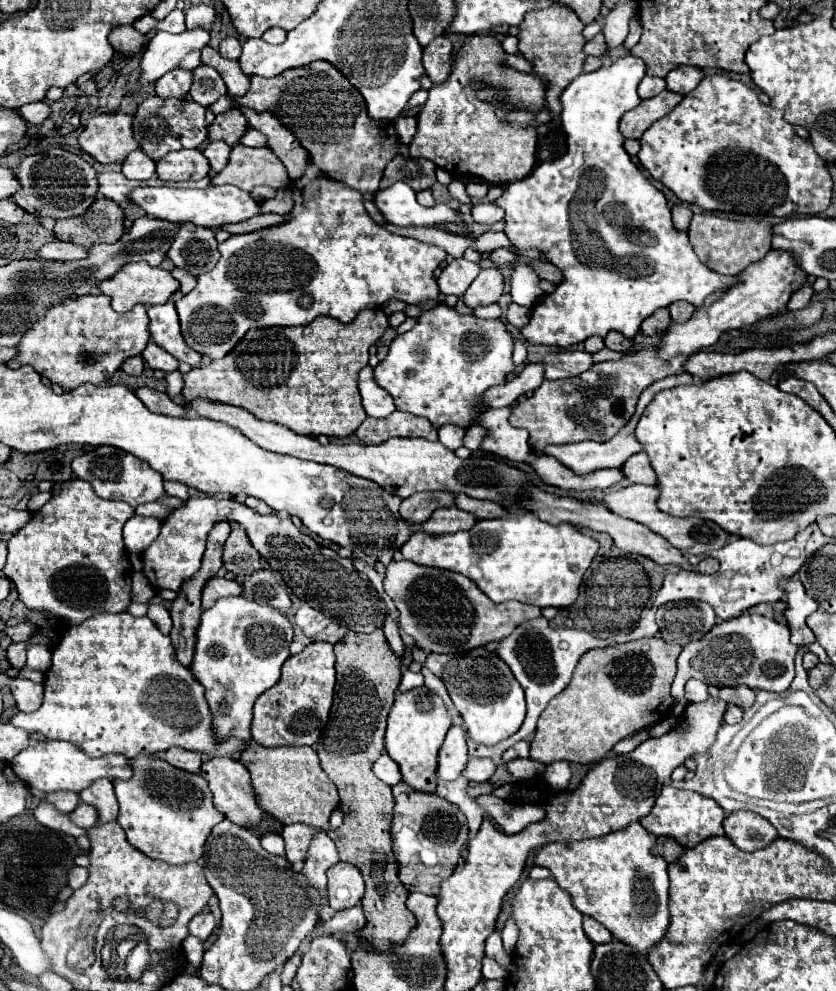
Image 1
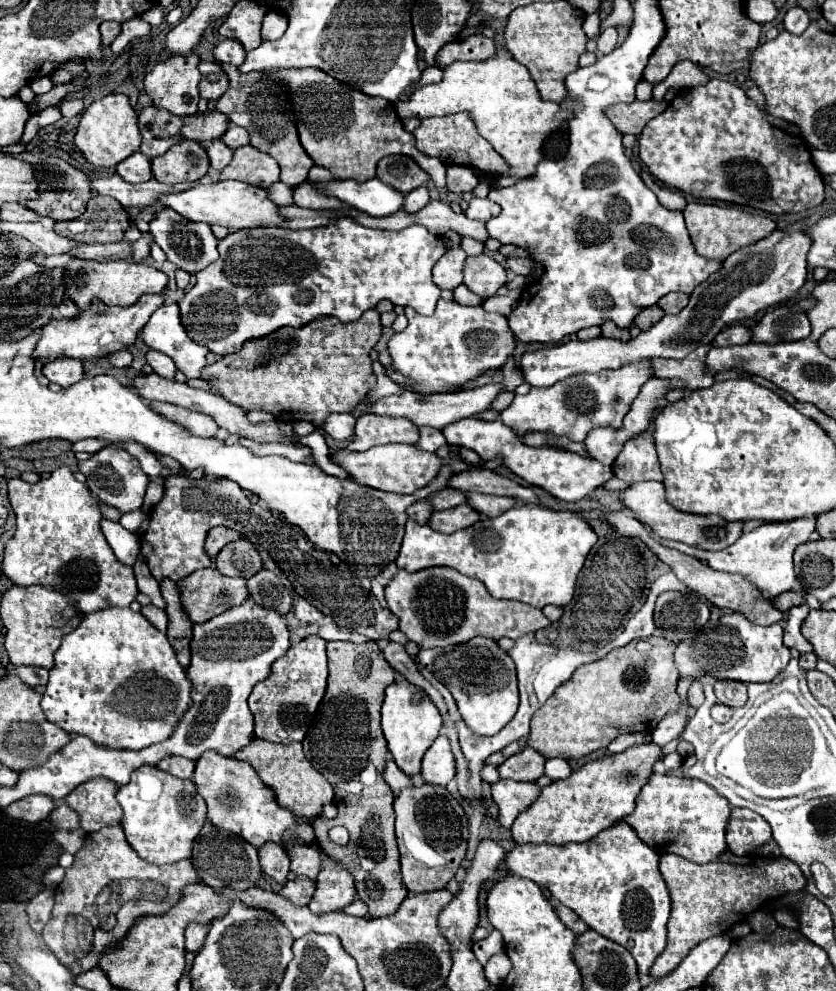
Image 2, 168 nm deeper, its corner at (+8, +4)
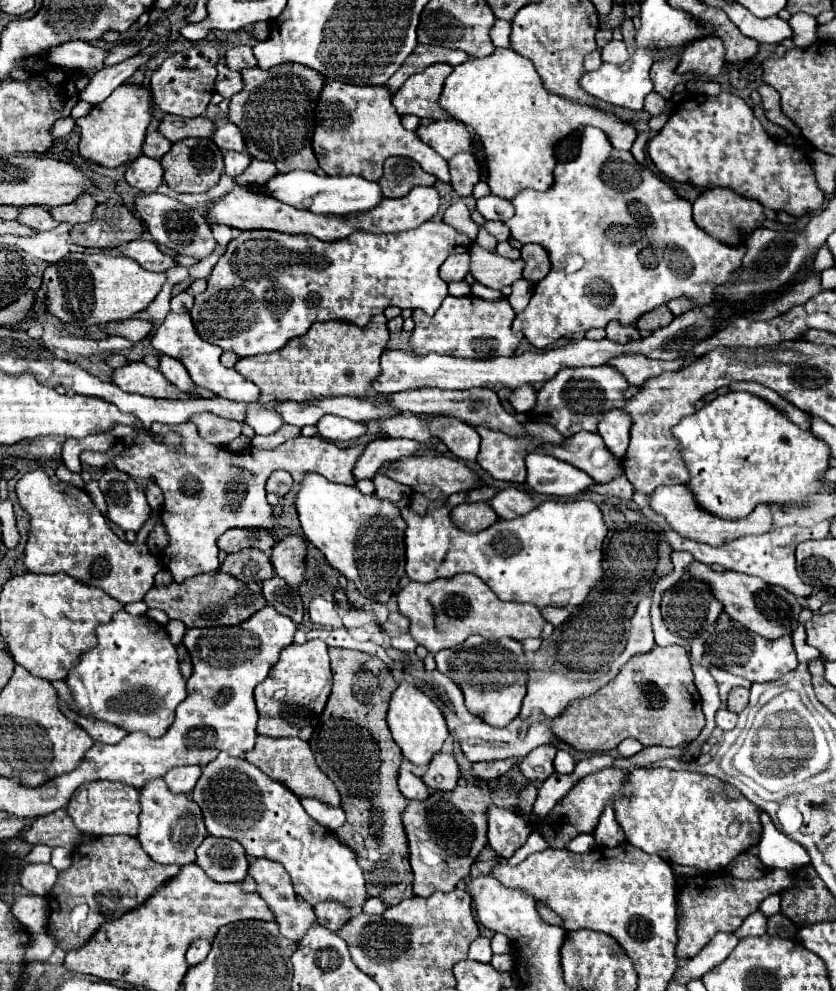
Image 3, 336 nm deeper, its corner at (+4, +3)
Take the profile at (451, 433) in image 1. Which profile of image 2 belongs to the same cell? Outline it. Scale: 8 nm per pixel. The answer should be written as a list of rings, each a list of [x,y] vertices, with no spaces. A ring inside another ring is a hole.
[[[419,427],[419,441],[417,441],[417,447],[423,449],[423,451],[437,451],[439,447],[443,447],[447,441],[443,437],[443,433],[439,429],[433,429],[433,427]]]

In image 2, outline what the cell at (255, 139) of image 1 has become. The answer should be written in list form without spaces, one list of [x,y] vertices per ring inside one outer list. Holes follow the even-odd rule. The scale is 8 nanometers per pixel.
[[[229,123],[227,131],[221,135],[221,141],[231,149],[239,149],[243,145],[249,145],[249,133],[243,127],[239,127],[235,123]]]

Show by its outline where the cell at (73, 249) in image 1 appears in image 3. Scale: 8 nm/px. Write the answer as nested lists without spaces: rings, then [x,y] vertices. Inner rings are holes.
[[[131,240],[129,244],[121,244],[119,254],[125,258],[135,260],[137,264],[143,264],[145,270],[151,272],[165,272],[167,268],[175,266],[175,260],[167,254],[163,254],[155,242],[149,240]]]

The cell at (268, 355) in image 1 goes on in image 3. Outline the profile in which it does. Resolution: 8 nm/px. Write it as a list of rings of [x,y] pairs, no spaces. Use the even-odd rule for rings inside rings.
[[[377,314],[365,328],[347,322],[315,322],[307,334],[293,338],[281,350],[239,358],[235,370],[259,388],[259,402],[309,402],[331,396],[367,396],[381,374],[379,356],[389,340],[387,318]]]

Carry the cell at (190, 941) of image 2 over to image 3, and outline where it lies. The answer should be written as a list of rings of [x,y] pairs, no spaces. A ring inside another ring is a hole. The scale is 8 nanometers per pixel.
[[[203,938],[193,940],[191,946],[189,946],[189,950],[187,950],[187,962],[189,962],[189,966],[195,966],[195,964],[203,962],[205,956],[209,954],[209,950],[211,950],[211,942],[209,940],[203,940]]]

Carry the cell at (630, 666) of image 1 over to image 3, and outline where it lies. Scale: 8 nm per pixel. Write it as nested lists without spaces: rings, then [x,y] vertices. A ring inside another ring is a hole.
[[[655,646],[645,654],[635,654],[619,674],[597,690],[591,696],[579,698],[571,702],[561,716],[551,720],[551,732],[559,742],[569,744],[579,752],[609,752],[621,740],[635,738],[645,746],[679,746],[685,742],[693,742],[705,726],[705,716],[701,712],[701,696],[693,684],[693,670],[689,662],[689,652],[685,646]]]

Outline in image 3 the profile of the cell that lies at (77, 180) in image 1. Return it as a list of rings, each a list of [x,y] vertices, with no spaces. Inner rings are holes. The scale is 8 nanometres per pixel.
[[[83,192],[81,196],[77,196],[77,200],[73,200],[71,204],[65,206],[55,206],[49,210],[49,214],[59,220],[59,222],[71,222],[71,224],[79,224],[79,222],[89,222],[93,208],[97,206],[95,198],[89,192]]]

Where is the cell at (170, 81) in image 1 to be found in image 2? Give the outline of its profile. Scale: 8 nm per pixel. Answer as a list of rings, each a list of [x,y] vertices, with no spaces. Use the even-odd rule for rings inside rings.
[[[191,53],[191,55],[171,55],[169,59],[157,63],[147,75],[145,75],[145,93],[153,99],[153,103],[157,107],[163,107],[167,111],[171,111],[173,115],[185,117],[185,115],[193,115],[197,113],[197,103],[199,103],[199,81],[201,81],[201,73],[197,69],[199,65],[199,55]]]

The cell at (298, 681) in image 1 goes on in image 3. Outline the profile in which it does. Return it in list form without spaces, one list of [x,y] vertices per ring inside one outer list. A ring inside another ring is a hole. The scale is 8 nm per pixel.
[[[307,640],[305,644],[289,644],[279,662],[271,668],[265,682],[255,688],[255,704],[259,712],[257,734],[263,736],[297,736],[301,740],[309,740],[319,716],[325,708],[327,696],[331,692],[331,668],[327,656],[327,644],[323,640]],[[277,692],[285,692],[277,698]]]

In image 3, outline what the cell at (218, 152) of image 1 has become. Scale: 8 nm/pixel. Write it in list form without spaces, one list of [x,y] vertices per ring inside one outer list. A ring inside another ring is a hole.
[[[225,152],[223,160],[225,160],[225,174],[235,178],[247,168],[247,164],[251,162],[251,156],[247,152]]]

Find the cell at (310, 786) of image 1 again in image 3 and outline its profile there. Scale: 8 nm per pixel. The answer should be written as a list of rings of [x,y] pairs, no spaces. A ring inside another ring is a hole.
[[[257,736],[255,748],[245,754],[245,760],[259,766],[271,780],[281,782],[287,786],[295,796],[299,798],[317,798],[329,806],[339,806],[341,796],[335,788],[335,784],[319,770],[315,764],[315,756],[307,742],[299,738],[269,738],[269,736]]]

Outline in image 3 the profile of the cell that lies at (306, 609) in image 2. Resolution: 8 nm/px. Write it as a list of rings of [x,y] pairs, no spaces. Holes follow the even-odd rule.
[[[317,596],[309,602],[309,618],[313,624],[319,626],[329,626],[329,628],[341,628],[341,618],[337,614],[335,602],[327,600],[323,596]]]

